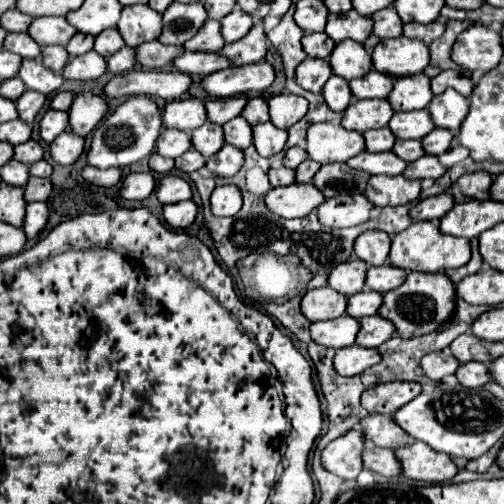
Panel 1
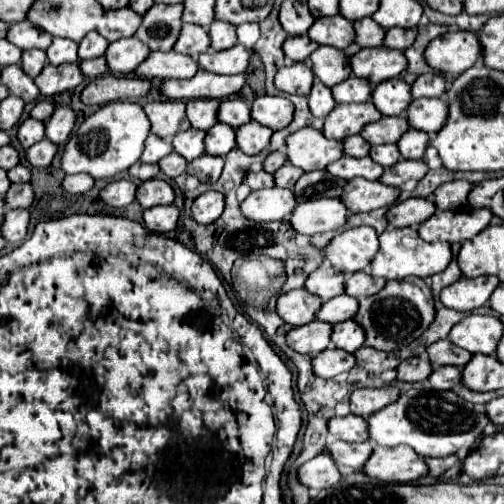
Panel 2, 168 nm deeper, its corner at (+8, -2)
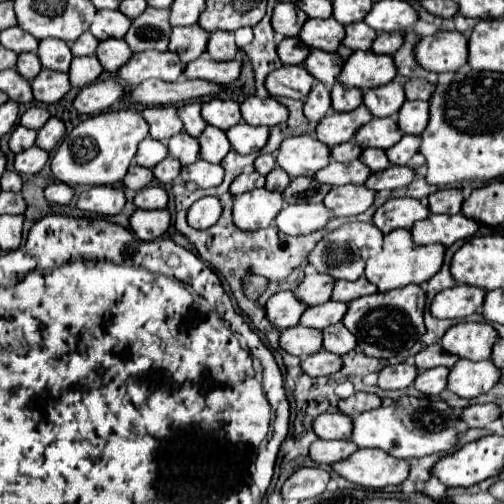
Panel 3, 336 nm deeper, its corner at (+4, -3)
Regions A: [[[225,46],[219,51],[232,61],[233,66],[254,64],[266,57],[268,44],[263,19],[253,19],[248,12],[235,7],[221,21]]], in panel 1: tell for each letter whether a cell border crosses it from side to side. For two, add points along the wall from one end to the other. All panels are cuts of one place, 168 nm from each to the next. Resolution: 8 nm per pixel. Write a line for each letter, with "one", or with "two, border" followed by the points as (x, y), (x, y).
A: two, border (256, 20), (242, 38), (225, 43)

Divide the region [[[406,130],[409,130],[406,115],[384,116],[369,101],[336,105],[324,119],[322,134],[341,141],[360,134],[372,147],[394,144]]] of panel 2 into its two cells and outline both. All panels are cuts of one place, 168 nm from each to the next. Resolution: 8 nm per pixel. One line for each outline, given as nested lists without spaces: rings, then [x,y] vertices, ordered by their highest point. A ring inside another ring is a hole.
[[[371,101],[338,104],[325,117],[322,134],[328,139],[344,141],[348,136],[360,134],[364,126],[376,122],[381,116]]]
[[[383,115],[376,122],[370,122],[370,125],[364,126],[360,136],[372,147],[394,144],[400,140],[406,130],[409,130],[406,115],[393,117]]]

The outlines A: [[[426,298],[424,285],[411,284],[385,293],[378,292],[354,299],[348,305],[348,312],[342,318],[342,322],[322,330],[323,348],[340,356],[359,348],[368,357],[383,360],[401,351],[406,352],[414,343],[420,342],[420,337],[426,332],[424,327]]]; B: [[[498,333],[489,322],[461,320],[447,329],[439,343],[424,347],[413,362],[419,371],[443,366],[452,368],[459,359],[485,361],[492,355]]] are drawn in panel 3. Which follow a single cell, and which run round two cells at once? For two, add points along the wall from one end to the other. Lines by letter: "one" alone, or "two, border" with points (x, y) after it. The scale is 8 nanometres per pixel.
A: two, border (342, 321), (355, 338), (357, 347)
B: two, border (438, 344), (447, 352), (461, 357)

